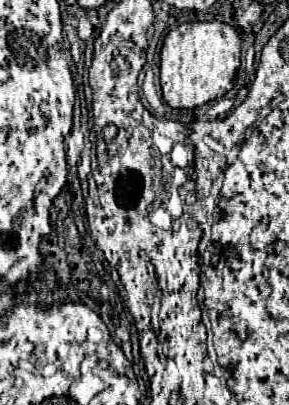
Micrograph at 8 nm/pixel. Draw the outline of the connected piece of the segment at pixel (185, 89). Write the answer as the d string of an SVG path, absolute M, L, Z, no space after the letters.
M223 21L183 23L171 29L161 49L161 89L171 107L195 109L223 97L235 81L241 57L241 31Z

